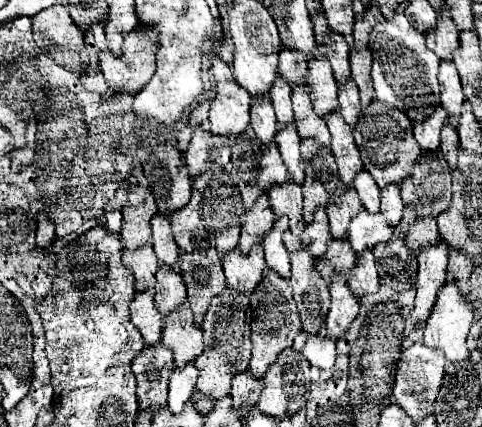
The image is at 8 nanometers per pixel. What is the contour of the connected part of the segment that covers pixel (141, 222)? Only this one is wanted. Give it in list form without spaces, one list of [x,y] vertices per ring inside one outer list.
[[[135,185],[131,187],[129,201],[121,209],[123,213],[123,227],[121,227],[121,241],[125,249],[139,249],[151,239],[151,219],[157,213],[155,199],[147,187]]]

